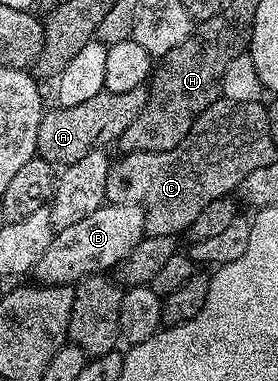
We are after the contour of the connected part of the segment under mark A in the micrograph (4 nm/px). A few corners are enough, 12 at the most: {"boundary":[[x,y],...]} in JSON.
{"boundary":[[145,86],[42,113],[37,154],[64,168],[116,143]]}

